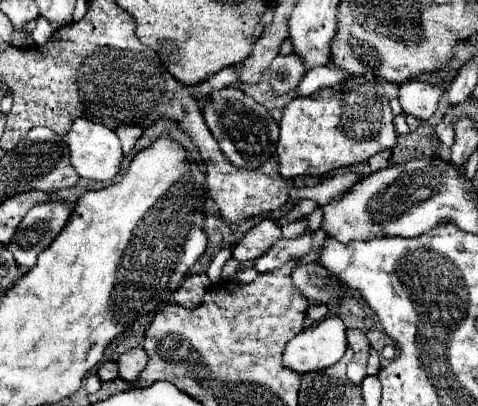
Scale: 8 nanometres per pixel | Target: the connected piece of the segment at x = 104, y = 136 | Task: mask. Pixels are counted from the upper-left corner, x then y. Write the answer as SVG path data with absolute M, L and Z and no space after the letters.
M76 119L72 129L68 131L68 147L70 147L70 163L80 177L92 181L110 181L120 173L124 153L118 135L112 129L92 123L88 119Z

